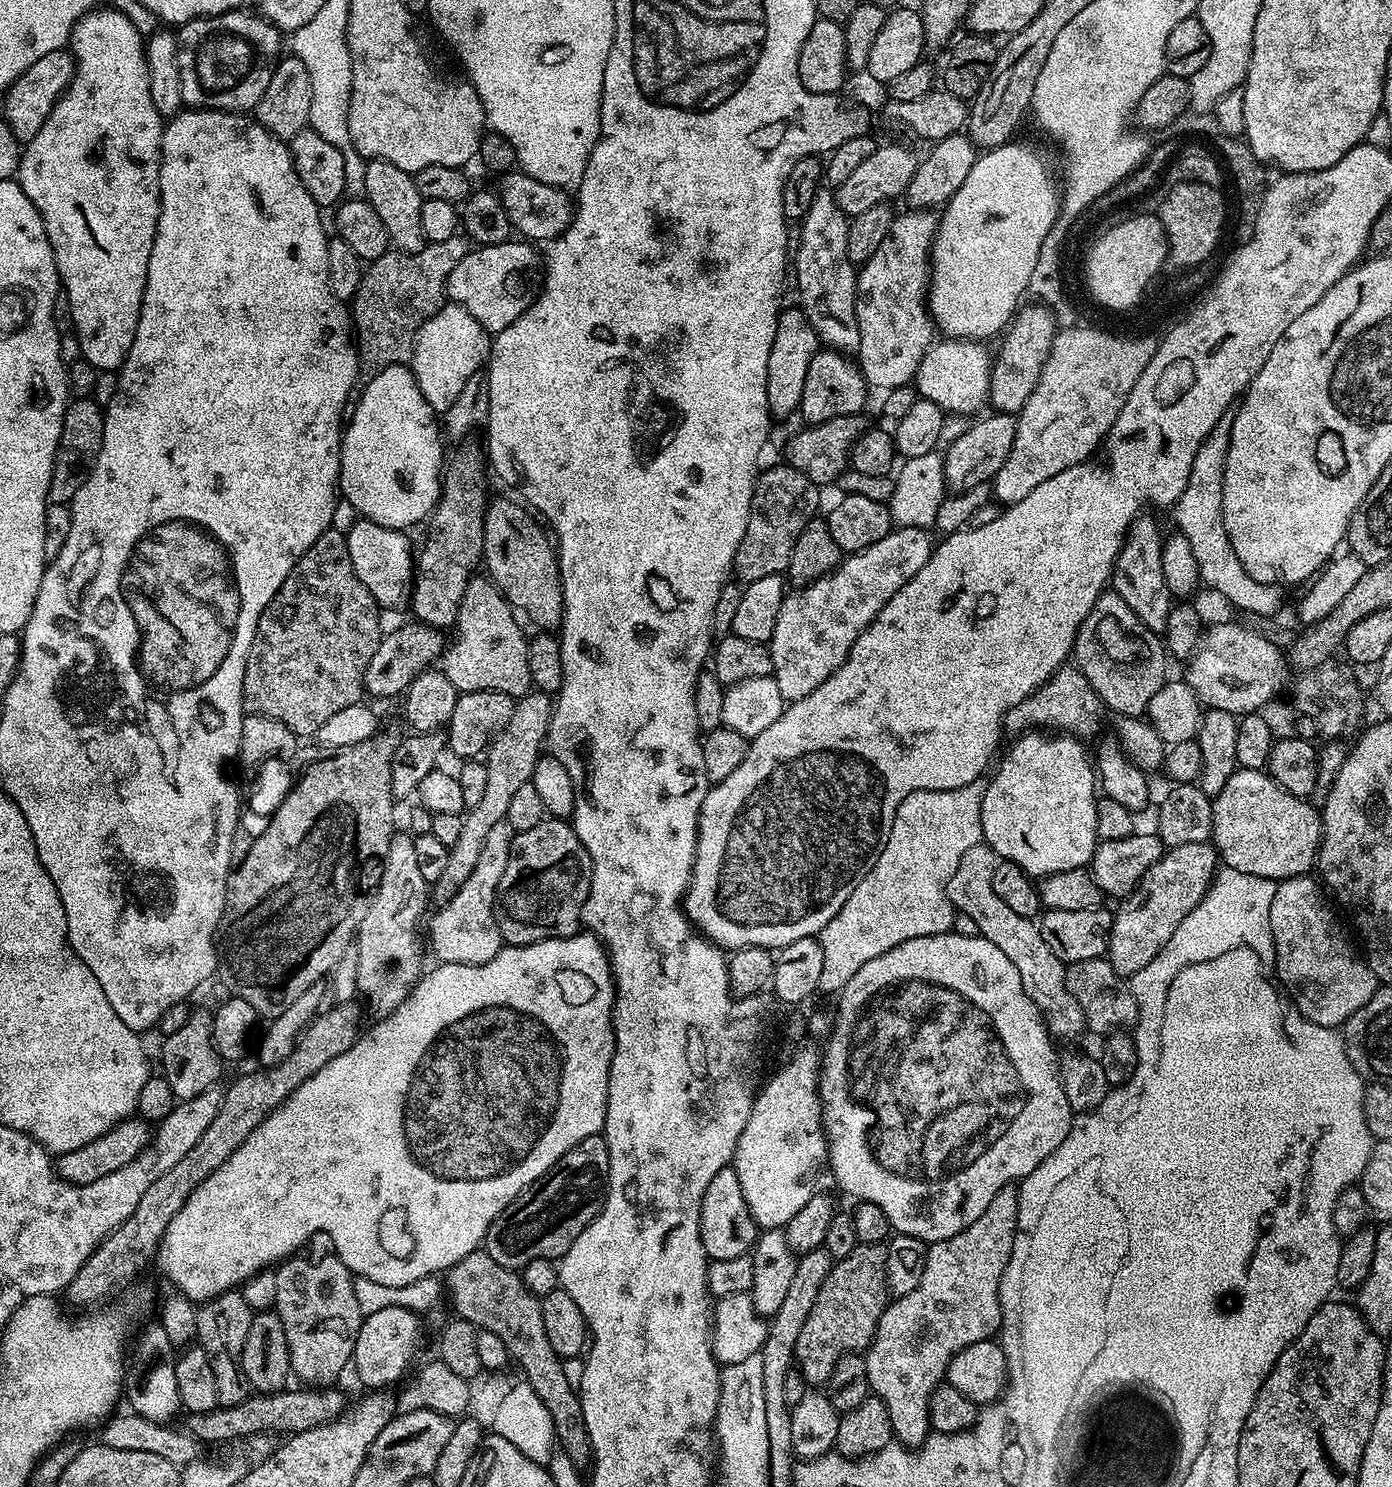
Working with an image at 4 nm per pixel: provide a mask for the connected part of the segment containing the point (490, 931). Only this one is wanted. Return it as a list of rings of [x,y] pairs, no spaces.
[[[507,819],[498,822],[490,829],[486,837],[486,846],[482,846],[482,855],[478,857],[478,866],[474,874],[462,882],[462,886],[453,896],[443,901],[440,913],[432,920],[428,936],[432,939],[432,952],[437,961],[445,964],[481,964],[490,962],[500,953],[502,941],[496,925],[496,892],[500,889],[502,874],[506,874],[506,862],[510,862],[510,846],[514,833]]]

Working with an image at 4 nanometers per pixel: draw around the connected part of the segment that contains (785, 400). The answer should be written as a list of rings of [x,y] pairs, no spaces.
[[[799,306],[785,307],[776,317],[774,346],[770,346],[770,362],[766,366],[766,398],[768,411],[773,417],[795,413],[802,402],[802,389],[806,386],[806,373],[810,370],[810,358],[821,351],[814,326]]]

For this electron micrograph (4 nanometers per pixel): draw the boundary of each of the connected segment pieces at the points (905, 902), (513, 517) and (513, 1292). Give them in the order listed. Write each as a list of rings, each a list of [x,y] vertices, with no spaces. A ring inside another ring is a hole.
[[[977,782],[954,790],[918,790],[902,798],[886,846],[882,846],[874,866],[818,934],[822,946],[821,993],[839,993],[870,958],[878,958],[902,942],[953,931],[958,913],[948,897],[948,883],[962,862],[962,854],[983,841],[984,789],[985,785]]]
[[[504,496],[498,497],[497,500],[496,497],[489,499],[488,509],[484,515],[482,564],[483,567],[488,567],[486,572],[492,583],[500,589],[500,593],[517,613],[525,612],[537,624],[537,629],[556,630],[564,622],[564,580],[560,577],[558,552],[549,533],[545,529],[545,533],[540,529],[536,522],[537,517],[523,503],[520,504],[515,504],[514,501],[507,500]]]
[[[483,1250],[466,1254],[446,1273],[446,1296],[452,1299],[452,1308],[457,1317],[470,1322],[482,1332],[498,1334],[506,1342],[506,1350],[513,1361],[520,1363],[523,1379],[538,1394],[538,1398],[550,1413],[552,1434],[559,1451],[570,1454],[581,1470],[591,1465],[592,1447],[582,1418],[582,1402],[573,1383],[566,1378],[564,1365],[554,1354],[554,1346],[546,1339],[546,1328],[542,1326],[541,1297],[528,1291],[523,1279],[513,1269],[498,1266],[494,1258]]]

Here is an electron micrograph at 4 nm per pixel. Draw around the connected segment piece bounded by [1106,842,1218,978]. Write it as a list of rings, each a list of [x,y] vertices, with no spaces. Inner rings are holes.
[[[1189,842],[1186,846],[1174,846],[1167,849],[1158,862],[1150,868],[1138,882],[1136,889],[1119,901],[1120,909],[1115,909],[1112,918],[1112,929],[1108,935],[1108,950],[1106,958],[1112,963],[1112,968],[1119,976],[1131,978],[1142,966],[1146,966],[1170,942],[1170,934],[1182,926],[1182,918],[1190,914],[1208,892],[1208,887],[1216,879],[1218,857],[1211,843],[1199,844]]]

